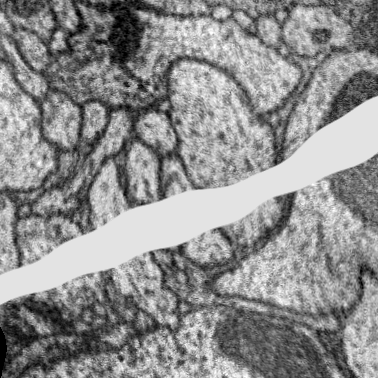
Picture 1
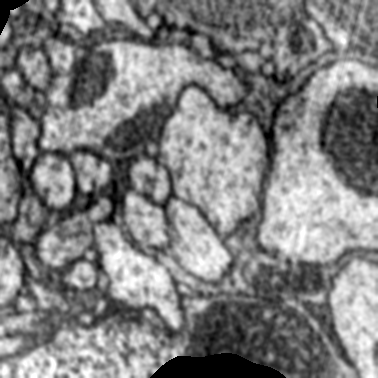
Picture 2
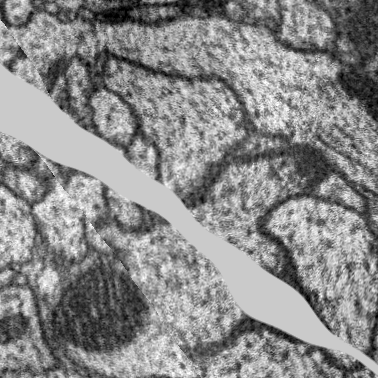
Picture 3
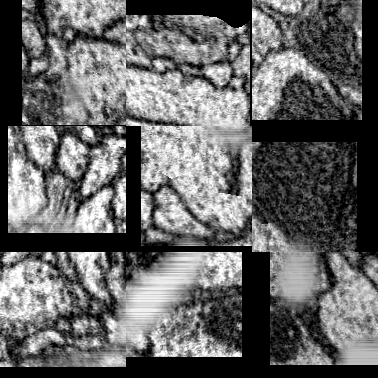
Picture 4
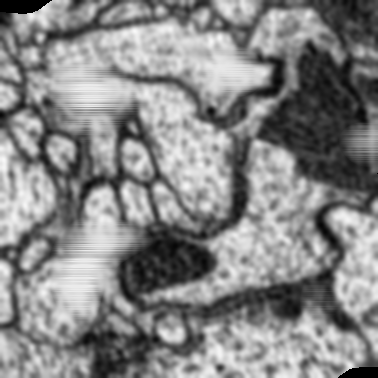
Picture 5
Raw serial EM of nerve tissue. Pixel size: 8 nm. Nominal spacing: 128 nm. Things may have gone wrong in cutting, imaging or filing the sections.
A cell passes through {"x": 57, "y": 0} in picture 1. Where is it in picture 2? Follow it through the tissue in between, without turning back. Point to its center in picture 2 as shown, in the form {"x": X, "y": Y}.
{"x": 61, "y": 54}

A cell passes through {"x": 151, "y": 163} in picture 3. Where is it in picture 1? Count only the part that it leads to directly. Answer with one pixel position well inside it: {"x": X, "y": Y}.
{"x": 208, "y": 248}

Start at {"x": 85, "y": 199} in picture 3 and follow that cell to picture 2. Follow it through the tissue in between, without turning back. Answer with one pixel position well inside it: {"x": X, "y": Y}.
{"x": 147, "y": 222}

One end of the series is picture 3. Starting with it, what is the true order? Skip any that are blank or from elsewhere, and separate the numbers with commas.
3, 5, 4, 1, 2

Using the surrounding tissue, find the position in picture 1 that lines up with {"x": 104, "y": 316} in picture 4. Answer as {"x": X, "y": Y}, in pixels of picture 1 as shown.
{"x": 139, "y": 309}

